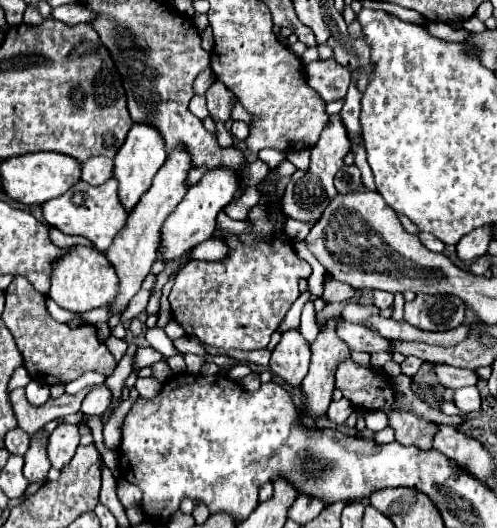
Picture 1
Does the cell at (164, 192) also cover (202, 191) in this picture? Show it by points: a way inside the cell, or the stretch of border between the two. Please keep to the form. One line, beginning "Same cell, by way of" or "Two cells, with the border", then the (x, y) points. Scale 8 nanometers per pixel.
Two cells, with the border (161, 252), (162, 227), (166, 219), (176, 210), (180, 201), (186, 196), (189, 186)

